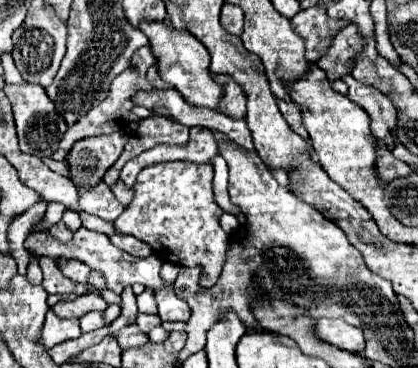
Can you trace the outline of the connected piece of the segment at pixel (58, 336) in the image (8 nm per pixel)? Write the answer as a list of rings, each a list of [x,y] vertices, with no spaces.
[[[54,311],[46,313],[44,327],[38,335],[38,343],[42,343],[46,349],[52,349],[56,343],[78,339],[82,335],[78,319],[60,319]]]

